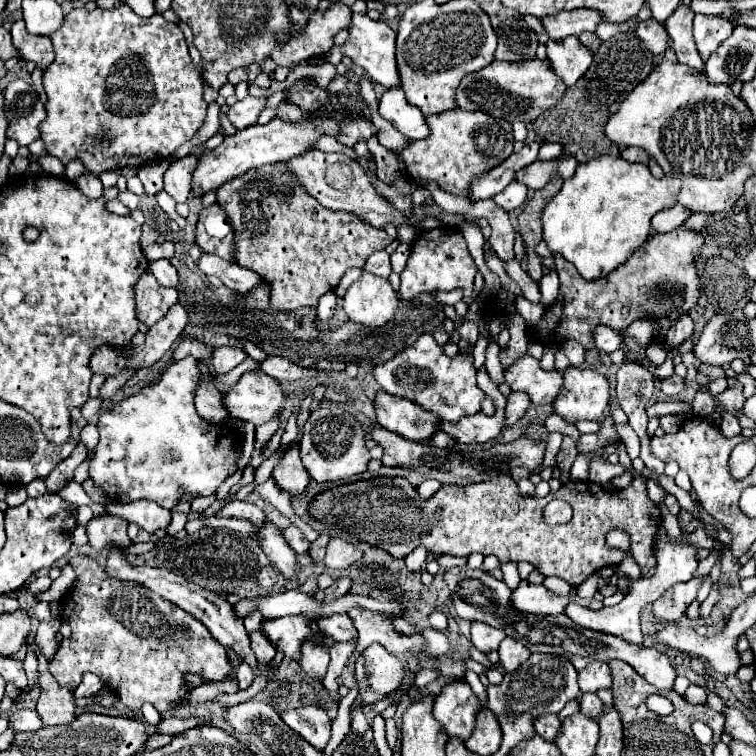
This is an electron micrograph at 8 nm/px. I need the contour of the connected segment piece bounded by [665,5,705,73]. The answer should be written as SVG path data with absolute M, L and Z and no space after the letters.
M681 5L665 21L665 29L669 37L673 39L671 47L677 55L677 61L705 73L705 61L699 57L699 51L695 49L695 41L693 41L693 15L695 13L689 7Z

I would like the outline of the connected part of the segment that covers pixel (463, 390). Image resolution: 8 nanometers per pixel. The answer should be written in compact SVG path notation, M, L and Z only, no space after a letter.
M423 333L411 347L397 353L383 365L373 369L375 381L391 395L407 397L407 401L415 401L423 409L429 409L437 417L457 423L461 417L475 415L481 411L481 403L485 401L485 393L479 389L475 381L475 365L471 351L459 353L455 357L447 357L443 347L435 343L431 333Z

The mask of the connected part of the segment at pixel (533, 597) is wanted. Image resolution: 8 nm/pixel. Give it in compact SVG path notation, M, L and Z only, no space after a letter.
M521 581L511 597L513 609L529 615L559 615L567 603L567 597L553 595L545 585L531 585L527 581Z

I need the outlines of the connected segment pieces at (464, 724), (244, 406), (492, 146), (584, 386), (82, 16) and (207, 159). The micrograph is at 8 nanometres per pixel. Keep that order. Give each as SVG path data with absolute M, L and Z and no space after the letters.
M453 681L447 683L435 697L433 717L443 725L449 737L459 737L461 741L465 741L473 731L479 709L479 699L471 691L471 687L467 683Z
M263 371L243 373L241 379L223 393L223 409L229 417L239 421L251 421L255 427L271 421L283 411L285 393L279 381Z
M451 109L429 115L425 123L429 127L427 139L411 141L403 149L393 151L405 163L405 171L415 183L433 181L439 185L439 189L451 195L469 197L471 181L483 173L489 173L489 169L501 165L513 153L511 125L487 113Z
M569 367L563 373L563 389L553 401L555 413L567 423L603 421L609 403L609 381L595 369Z
M129 5L113 9L97 7L93 11L77 7L65 17L61 29L51 35L51 41L55 61L43 73L47 117L39 129L47 153L59 157L63 163L81 159L91 173L139 167L167 159L183 143L191 141L203 125L207 101L203 99L201 75L193 67L179 25L165 21L159 13L139 17Z
M273 119L267 125L251 125L247 129L237 131L235 135L229 135L223 139L223 143L215 149L209 149L199 159L195 171L193 171L193 193L195 197L201 197L207 191L213 191L227 181L247 173L249 169L263 167L267 163L279 163L287 161L295 155L301 155L311 149L311 145L323 135L321 129L315 129L313 125L291 125L281 119Z

